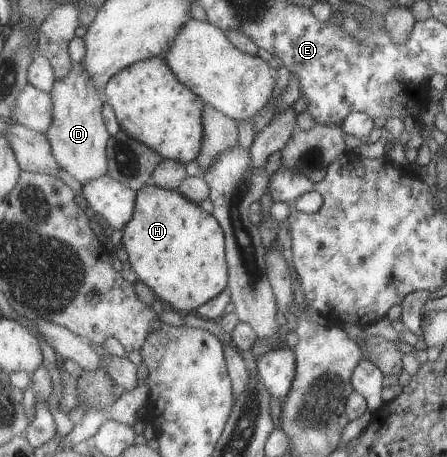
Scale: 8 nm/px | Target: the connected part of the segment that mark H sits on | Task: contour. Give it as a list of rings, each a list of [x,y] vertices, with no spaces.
[[[147,184],[138,192],[136,213],[122,233],[123,255],[128,257],[139,279],[158,295],[164,306],[181,314],[196,314],[202,305],[229,287],[225,229],[213,214],[206,213],[198,203],[187,199],[180,191]]]

